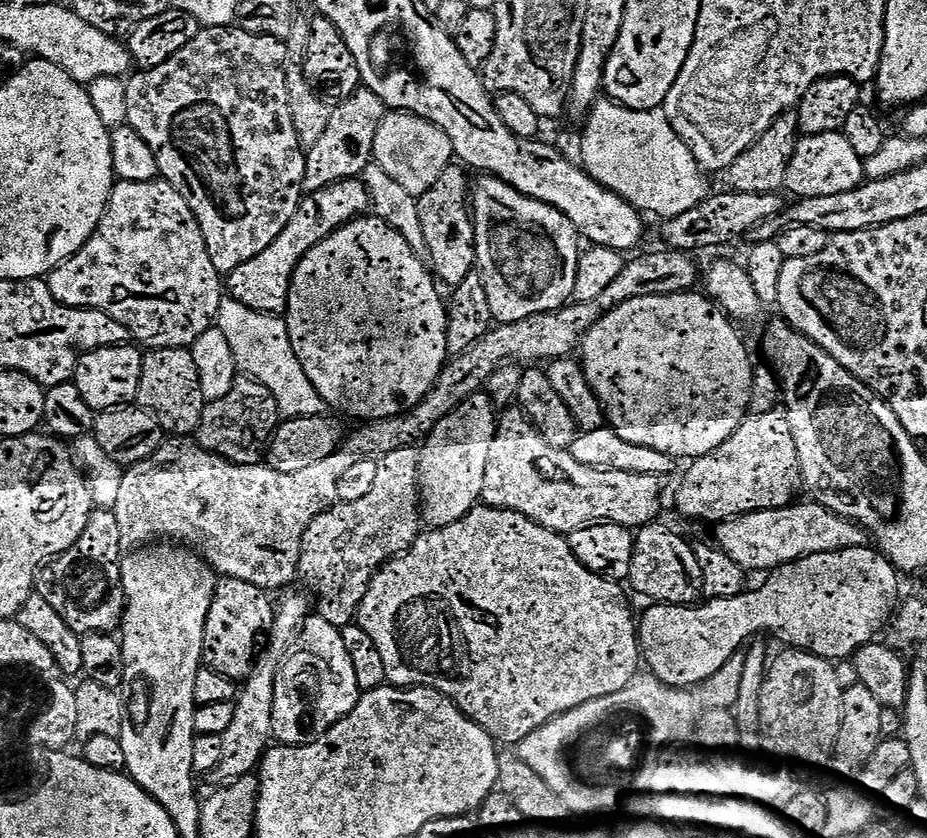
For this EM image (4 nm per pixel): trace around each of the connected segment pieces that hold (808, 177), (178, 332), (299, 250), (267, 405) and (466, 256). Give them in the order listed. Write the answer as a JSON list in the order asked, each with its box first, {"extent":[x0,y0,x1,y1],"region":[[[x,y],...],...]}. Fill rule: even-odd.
[{"extent":[784,131,865,198],"region":[[[843,131],[831,132],[830,134],[818,134],[817,136],[805,136],[792,151],[790,162],[784,171],[784,188],[792,191],[796,196],[811,198],[825,196],[826,194],[846,194],[846,190],[854,190],[865,183],[864,160],[854,152],[852,146],[844,137]]]},{"extent":[46,178,222,349],"region":[[[162,178],[150,182],[126,182],[122,180],[113,183],[104,217],[100,219],[100,225],[94,230],[92,237],[70,259],[64,260],[57,268],[52,269],[46,277],[46,283],[50,294],[59,304],[65,304],[71,308],[93,308],[99,312],[104,312],[110,318],[114,318],[114,322],[121,324],[133,341],[141,340],[141,342],[136,342],[141,345],[148,344],[144,346],[149,349],[188,348],[207,328],[213,327],[214,317],[220,308],[222,299],[222,276],[210,262],[210,254],[204,245],[198,222],[188,203],[182,198],[182,194],[178,194],[178,190],[174,190],[174,186],[170,186]]]},{"extent":[226,179,369,317],"region":[[[361,179],[339,180],[317,192],[307,193],[297,203],[296,213],[286,222],[282,234],[266,246],[260,254],[254,254],[250,262],[242,262],[233,272],[227,273],[226,292],[231,299],[250,306],[255,312],[283,317],[288,310],[288,291],[298,262],[314,246],[322,243],[352,220],[359,220],[369,211],[368,192]]]},{"extent":[194,379,273,464],"region":[[[237,379],[226,394],[226,398],[218,398],[203,405],[198,416],[198,423],[194,428],[195,443],[205,448],[207,452],[221,456],[223,460],[228,460],[232,464],[253,463],[259,457],[256,456],[259,452],[261,455],[262,441],[269,431],[268,415],[273,415],[273,412],[272,397],[257,380]],[[264,431],[266,431],[265,436]],[[260,439],[262,439],[261,444]]]},{"extent":[416,163,476,286],"region":[[[459,163],[449,164],[438,174],[430,190],[426,190],[416,201],[418,218],[422,222],[422,247],[428,251],[427,259],[435,279],[447,286],[461,284],[476,267],[476,243],[470,215],[470,180],[464,177],[463,171],[465,169]]]}]

